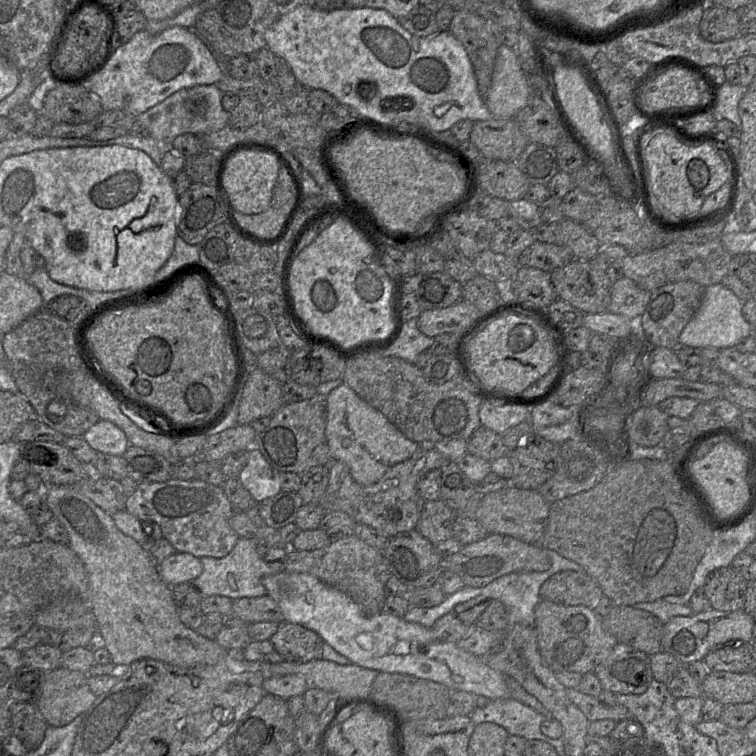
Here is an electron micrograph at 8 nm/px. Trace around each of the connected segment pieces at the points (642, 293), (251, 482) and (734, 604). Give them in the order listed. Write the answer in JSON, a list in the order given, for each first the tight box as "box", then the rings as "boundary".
[{"box":[609,277,650,321],"boundary":[[[622,277],[612,284],[609,312],[637,321],[650,300],[650,291],[638,286],[633,280]]]},{"box":[238,446,282,504],"boundary":[[[252,446],[247,452],[247,463],[240,472],[238,480],[259,504],[282,491],[280,472],[266,461],[256,447]]]},{"box":[704,566,748,611],"boundary":[[[732,566],[711,572],[704,584],[704,593],[711,607],[720,611],[744,610],[748,581]]]}]

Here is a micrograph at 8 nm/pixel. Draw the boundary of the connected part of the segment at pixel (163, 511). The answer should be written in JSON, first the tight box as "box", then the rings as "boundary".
{"box":[124,478,240,558],"boundary":[[[170,478],[165,482],[139,483],[136,490],[126,497],[124,510],[141,522],[158,524],[163,538],[172,544],[176,552],[189,553],[197,558],[223,558],[240,538],[230,526],[230,519],[236,510],[223,488],[199,478]]]}

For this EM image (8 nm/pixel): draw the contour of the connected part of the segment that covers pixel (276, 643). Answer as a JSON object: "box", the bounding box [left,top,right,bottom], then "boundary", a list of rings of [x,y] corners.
{"box":[269,622,323,663],"boundary":[[[280,622],[278,630],[269,641],[285,661],[307,663],[322,659],[323,639],[299,624]]]}

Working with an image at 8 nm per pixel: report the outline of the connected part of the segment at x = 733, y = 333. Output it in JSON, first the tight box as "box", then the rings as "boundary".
{"box":[679,283,753,349],"boundary":[[[721,283],[705,287],[699,308],[679,335],[679,344],[722,349],[734,347],[742,338],[753,335],[753,327],[742,314],[742,304],[743,301]]]}

